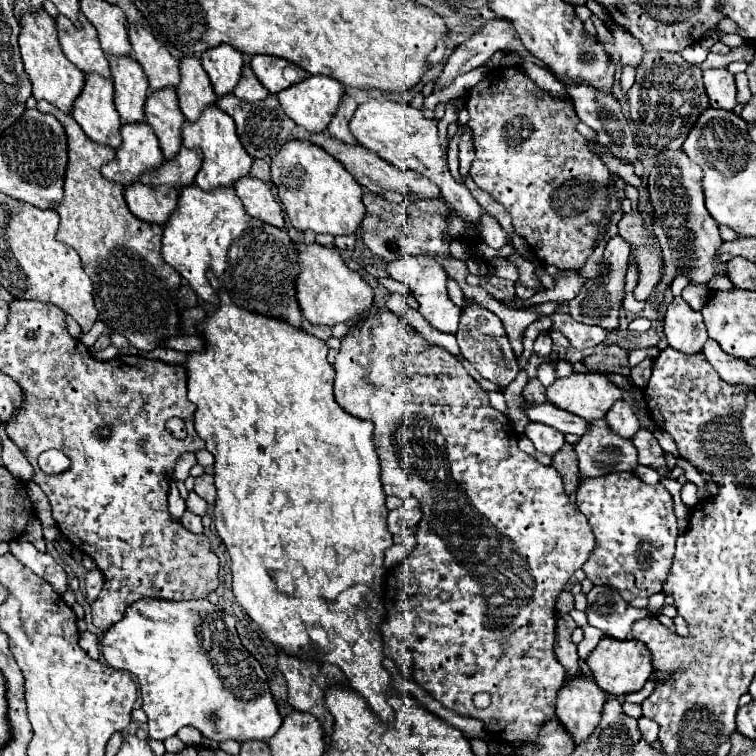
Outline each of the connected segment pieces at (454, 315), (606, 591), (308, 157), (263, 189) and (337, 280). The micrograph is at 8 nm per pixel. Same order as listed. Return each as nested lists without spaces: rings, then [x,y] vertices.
[[[402,256],[402,258],[394,260],[394,262],[390,262],[386,270],[394,280],[404,282],[412,290],[412,294],[416,296],[416,300],[420,304],[418,312],[430,322],[432,328],[436,328],[440,332],[456,332],[458,330],[458,318],[460,318],[462,310],[448,296],[448,290],[446,290],[448,274],[440,264],[436,264],[434,260],[428,260],[424,256],[418,256],[418,258]]]
[[[594,586],[588,594],[588,622],[602,630],[606,636],[626,640],[632,630],[632,622],[648,616],[644,608],[632,608],[622,596],[610,586]]]
[[[288,140],[278,150],[272,158],[272,182],[278,188],[278,198],[292,226],[300,232],[312,230],[332,236],[354,234],[364,218],[364,188],[350,176],[342,162],[310,140]]]
[[[246,176],[246,178],[240,178],[236,184],[234,184],[234,190],[238,194],[238,198],[242,200],[246,212],[262,222],[268,222],[276,228],[284,228],[286,222],[284,222],[284,214],[282,214],[282,208],[280,204],[276,202],[272,190],[268,184],[264,184],[262,180],[254,178],[254,176]]]
[[[296,244],[296,248],[298,260],[302,264],[302,270],[296,278],[296,298],[300,302],[304,318],[308,318],[314,326],[332,328],[340,322],[350,322],[354,318],[364,316],[374,306],[374,292],[368,282],[362,280],[358,272],[350,270],[336,250],[320,244]]]

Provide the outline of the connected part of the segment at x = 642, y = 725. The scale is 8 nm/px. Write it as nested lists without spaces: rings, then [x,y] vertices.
[[[646,716],[638,718],[638,728],[640,728],[642,736],[646,736],[646,740],[648,740],[650,744],[652,744],[654,740],[658,740],[658,724],[652,722],[650,718],[646,718]]]

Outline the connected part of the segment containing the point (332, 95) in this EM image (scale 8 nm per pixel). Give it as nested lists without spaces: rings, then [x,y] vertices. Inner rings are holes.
[[[308,76],[278,92],[282,110],[308,132],[322,132],[328,128],[336,106],[344,94],[344,86],[328,76]]]

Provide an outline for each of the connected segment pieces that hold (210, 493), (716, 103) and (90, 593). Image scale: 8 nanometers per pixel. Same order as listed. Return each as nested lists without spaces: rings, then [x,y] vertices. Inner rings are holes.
[[[202,474],[196,478],[196,486],[194,486],[194,492],[204,498],[210,506],[214,506],[214,500],[216,500],[216,486],[214,486],[214,478],[210,474]]]
[[[706,70],[704,72],[704,86],[710,100],[710,106],[732,110],[736,106],[736,84],[734,76],[726,70]]]
[[[90,570],[86,574],[86,600],[88,600],[88,604],[94,604],[94,600],[98,600],[98,596],[102,592],[102,582],[104,582],[102,572]]]

